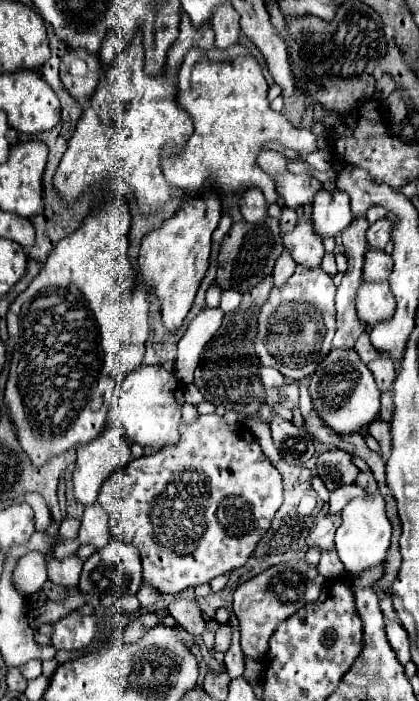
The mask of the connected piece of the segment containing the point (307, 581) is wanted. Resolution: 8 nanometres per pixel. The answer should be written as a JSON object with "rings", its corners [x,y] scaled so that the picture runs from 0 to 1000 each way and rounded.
{"rings":[[[685,800],[652,806],[604,826],[575,832],[556,846],[556,872],[570,883],[580,932],[609,943],[623,943],[637,932],[637,917],[652,900],[723,863],[752,857],[771,840],[771,832],[776,826],[757,817],[757,812],[737,809],[728,800]]]}

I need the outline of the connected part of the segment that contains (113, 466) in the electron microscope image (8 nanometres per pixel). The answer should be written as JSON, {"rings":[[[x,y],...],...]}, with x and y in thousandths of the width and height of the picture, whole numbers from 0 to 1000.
{"rings":[[[284,609],[251,612],[236,623],[212,629],[208,635],[193,635],[184,641],[184,660],[174,672],[174,695],[179,695],[179,715],[193,720],[222,720],[232,715],[241,692],[289,666],[298,666],[313,658],[313,643],[303,626],[294,626],[294,618]]]}

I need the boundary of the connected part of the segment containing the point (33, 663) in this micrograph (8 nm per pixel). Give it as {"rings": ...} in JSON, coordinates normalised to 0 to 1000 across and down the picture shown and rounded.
{"rings":[[[72,942],[45,953],[64,970],[84,969],[100,961],[100,944],[95,942]]]}

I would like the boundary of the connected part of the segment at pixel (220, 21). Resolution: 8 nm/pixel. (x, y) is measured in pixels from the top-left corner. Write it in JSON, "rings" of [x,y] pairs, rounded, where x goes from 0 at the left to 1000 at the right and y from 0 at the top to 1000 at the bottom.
{"rings":[[[542,1],[542,10],[523,10],[513,16],[513,27],[504,30],[508,44],[513,44],[513,67],[518,70],[542,70],[570,61],[575,44],[570,44],[570,24],[561,21],[551,4]]]}

